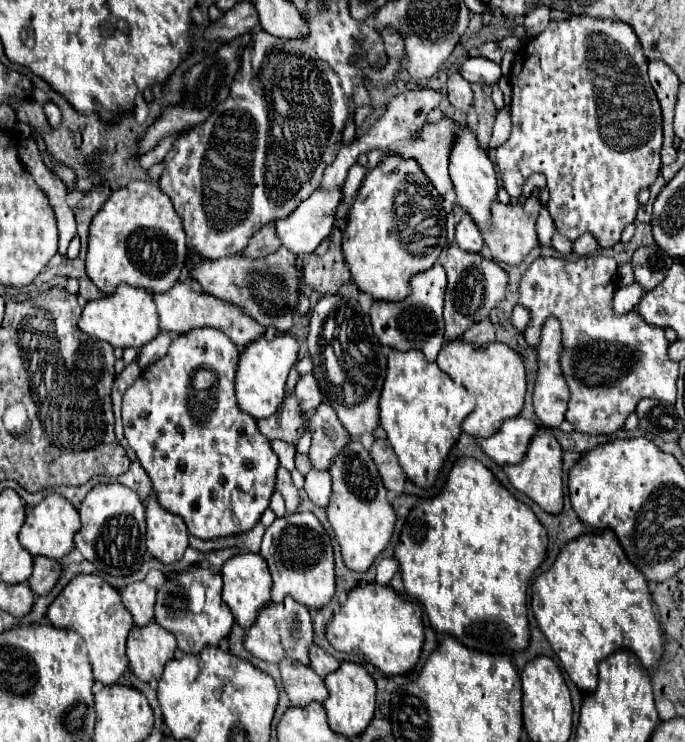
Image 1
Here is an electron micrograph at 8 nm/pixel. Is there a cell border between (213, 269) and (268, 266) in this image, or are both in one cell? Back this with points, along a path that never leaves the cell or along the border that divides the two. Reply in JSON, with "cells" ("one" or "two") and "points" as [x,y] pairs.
{"cells":"one","points":[[241,264]]}

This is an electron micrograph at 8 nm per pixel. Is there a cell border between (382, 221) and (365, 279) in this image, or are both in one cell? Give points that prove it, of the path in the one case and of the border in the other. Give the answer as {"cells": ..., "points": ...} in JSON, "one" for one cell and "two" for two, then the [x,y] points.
{"cells":"one","points":[[376,256]]}

